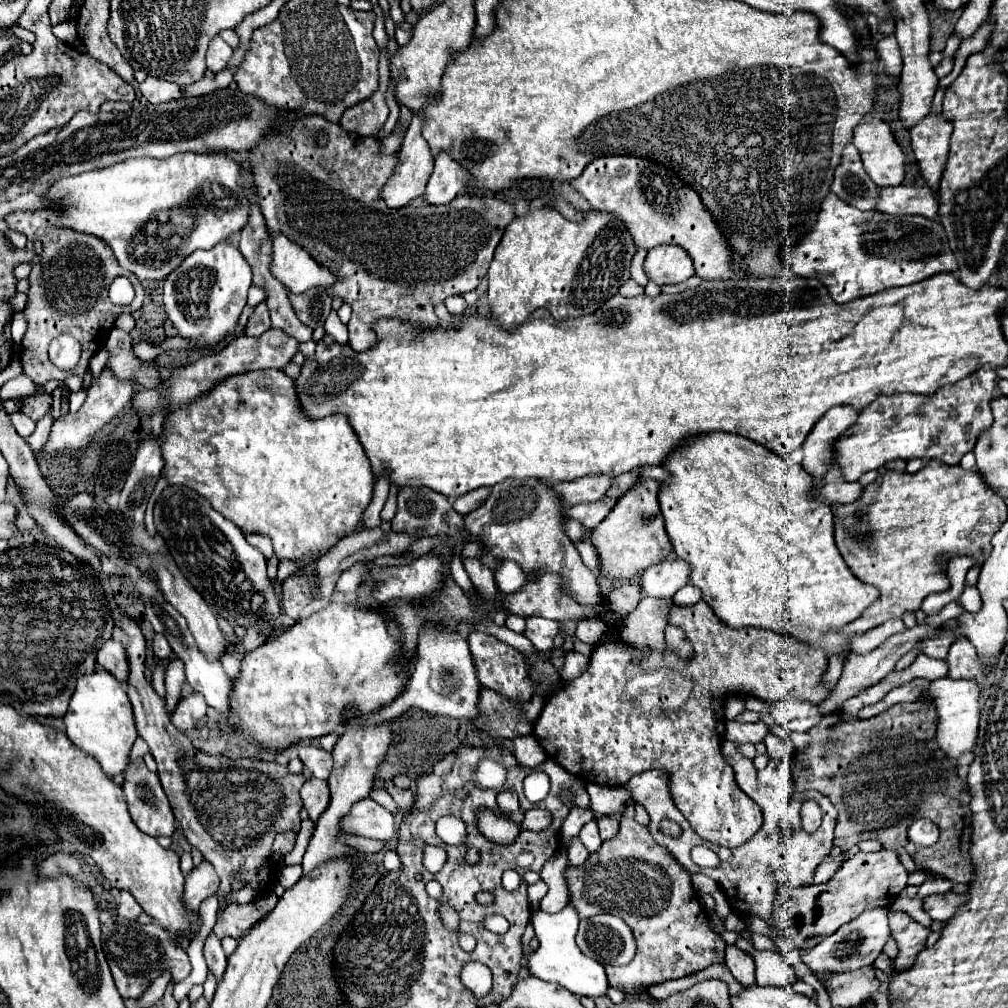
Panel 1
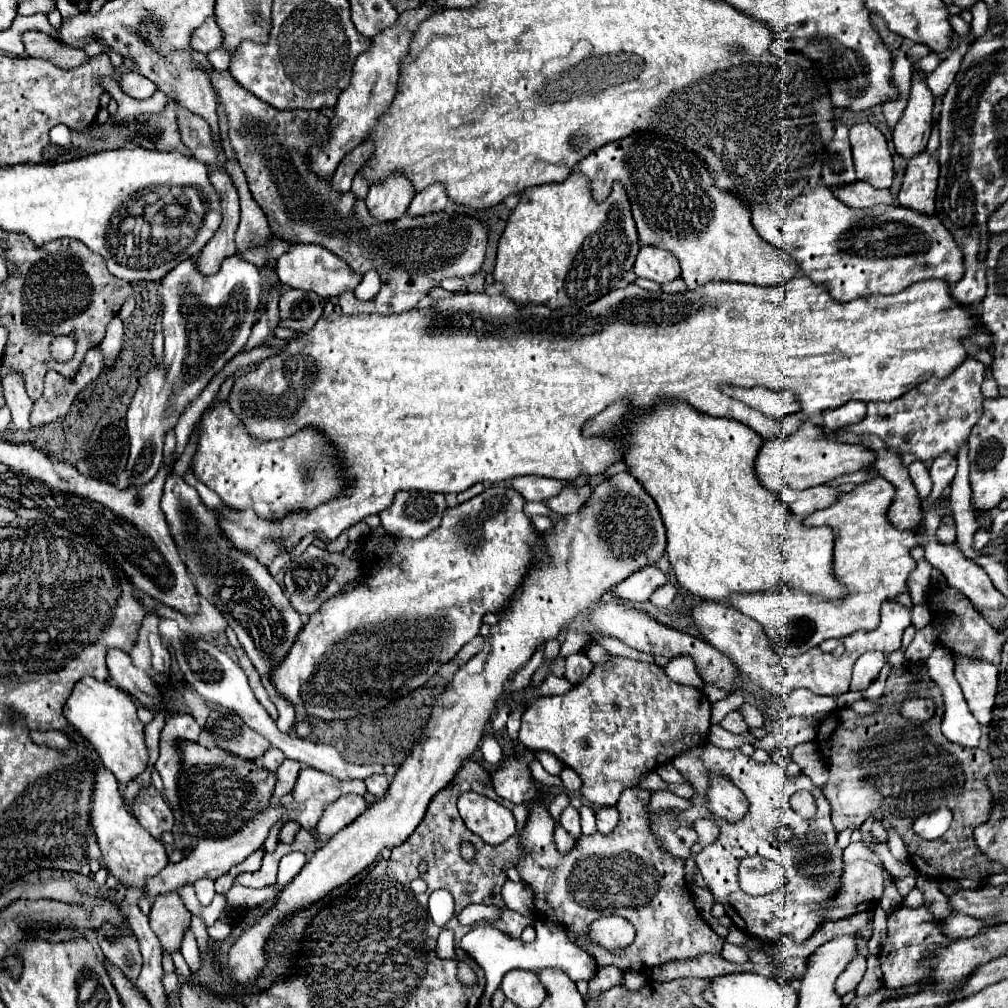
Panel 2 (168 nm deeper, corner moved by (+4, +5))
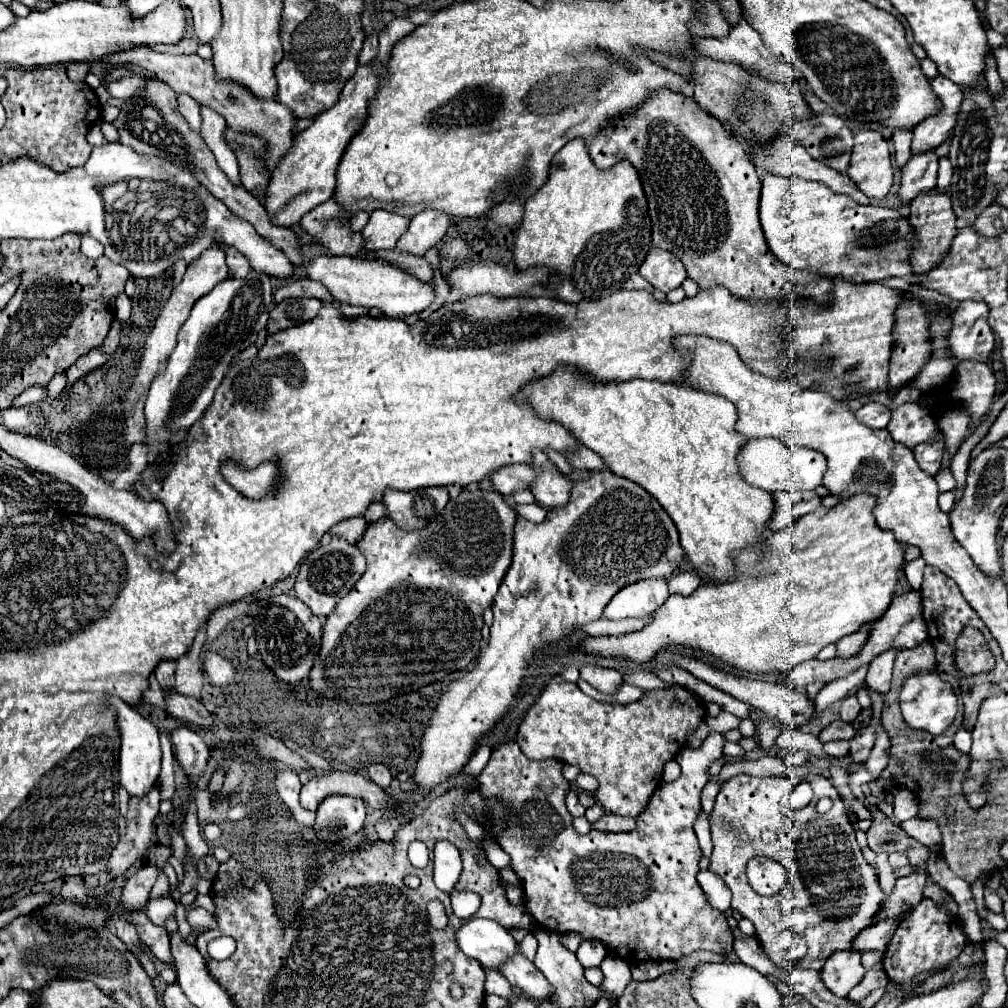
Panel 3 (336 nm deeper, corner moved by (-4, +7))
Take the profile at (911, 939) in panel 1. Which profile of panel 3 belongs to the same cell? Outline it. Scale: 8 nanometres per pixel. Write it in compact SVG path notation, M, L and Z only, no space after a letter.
M924 898L916 908L910 910L908 918L898 922L898 928L886 948L884 954L884 972L894 984L902 984L914 978L920 972L942 968L958 958L964 950L968 938L962 932L962 924L956 916L938 908L938 904L930 898Z

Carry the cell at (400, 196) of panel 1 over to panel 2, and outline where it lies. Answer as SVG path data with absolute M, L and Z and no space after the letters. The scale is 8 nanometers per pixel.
M390 176L380 186L372 186L366 196L368 212L376 222L394 222L402 218L414 198L414 190L410 182L402 176Z

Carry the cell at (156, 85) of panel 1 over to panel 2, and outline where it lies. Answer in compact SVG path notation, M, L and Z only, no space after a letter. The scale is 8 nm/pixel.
M126 70L120 76L118 84L120 84L120 90L124 94L128 94L128 96L132 96L136 100L146 100L156 92L154 84L148 78L144 78L140 72L136 72L136 70Z

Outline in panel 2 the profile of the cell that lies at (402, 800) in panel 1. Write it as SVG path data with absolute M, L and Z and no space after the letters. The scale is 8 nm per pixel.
M372 774L372 776L366 778L364 782L366 782L368 792L370 792L372 796L376 796L376 798L382 798L382 796L386 794L386 790L388 790L388 778L386 778L386 776Z

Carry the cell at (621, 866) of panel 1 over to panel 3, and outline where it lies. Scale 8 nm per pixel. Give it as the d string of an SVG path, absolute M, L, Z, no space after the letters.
M710 732L708 738L702 742L700 748L682 748L680 754L678 754L678 764L682 768L682 774L678 780L674 782L662 782L656 792L652 794L648 806L642 810L642 814L636 818L636 828L632 832L626 832L626 834L610 834L610 832L600 832L600 830L592 830L588 832L586 836L578 836L572 828L572 816L570 812L566 810L566 804L564 804L564 798L566 798L566 792L570 790L570 784L568 780L564 780L562 776L562 762L550 758L550 760L530 760L522 754L520 746L516 742L508 742L508 744L502 744L500 748L492 750L492 756L486 764L486 768L482 770L480 778L478 778L478 788L482 792L482 796L500 796L504 802L508 802L512 806L512 822L510 822L510 828L506 832L500 832L498 834L498 844L502 846L502 850L506 850L510 854L510 868L518 874L520 882L522 882L522 890L524 890L524 896L526 896L526 902L524 906L528 908L528 912L536 918L538 924L542 924L544 928L548 930L554 930L554 932L578 932L582 934L584 940L600 940L612 954L618 954L620 958L626 958L628 962L644 962L644 960L680 960L680 956L690 956L692 952L698 952L698 950L708 950L708 952L714 952L714 954L728 954L732 952L732 946L734 946L734 936L732 936L732 930L728 928L726 924L726 918L720 910L708 906L706 898L704 898L704 892L702 888L698 886L696 882L696 874L698 874L698 862L700 862L700 846L698 846L698 840L696 840L696 834L694 834L694 820L698 818L700 814L700 792L702 788L706 786L708 782L708 766L722 758L722 750L724 750L724 744L726 744L726 738L720 734L720 732Z

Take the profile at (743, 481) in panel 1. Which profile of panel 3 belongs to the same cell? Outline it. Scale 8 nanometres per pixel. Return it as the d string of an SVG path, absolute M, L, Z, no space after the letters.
M558 368L558 370L556 370L554 374L550 374L548 378L540 380L540 382L534 382L534 384L530 384L528 388L524 388L518 396L522 396L522 400L528 398L530 404L534 406L534 410L536 410L542 418L546 418L546 420L556 420L556 422L560 422L562 426L566 426L568 430L572 430L574 436L576 436L578 440L582 440L582 444L584 444L586 448L598 452L598 454L606 460L608 468L610 468L614 474L624 476L624 478L628 478L628 480L640 484L642 488L646 488L646 490L662 504L662 508L672 516L672 520L674 520L674 524L676 524L676 528L678 528L678 532L680 532L680 544L682 544L682 548L684 548L684 554L686 554L690 566L694 568L694 572L696 572L704 582L714 582L714 584L722 582L722 584L724 584L724 582L736 580L736 578L738 578L738 570L736 570L734 554L736 554L738 550L744 550L744 548L754 548L754 550L760 552L760 548L764 546L764 540L766 540L766 536L768 536L768 532L770 532L770 530L768 530L768 522L770 522L770 516L774 516L774 498L772 498L770 492L750 486L750 484L742 478L742 474L740 474L740 470L738 470L738 460L736 460L736 458L738 458L738 452L746 446L746 442L750 442L750 438L748 438L748 436L742 436L740 432L736 432L734 424L736 424L736 420L738 420L738 410L734 408L734 404L730 404L730 400L726 400L726 398L722 398L722 396L706 394L706 392L702 392L702 390L694 390L694 388L690 388L690 386L686 386L686 384L668 384L668 382L656 382L656 380L630 380L630 382L620 382L620 384L614 384L614 382L612 382L612 384L596 384L596 382L586 380L584 376L578 376L572 368Z

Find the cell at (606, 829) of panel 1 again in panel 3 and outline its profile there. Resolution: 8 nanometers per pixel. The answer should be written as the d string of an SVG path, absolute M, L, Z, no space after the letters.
M612 812L604 814L598 822L592 824L592 828L602 830L602 832L630 832L636 828L634 818L624 818L624 816L614 816Z

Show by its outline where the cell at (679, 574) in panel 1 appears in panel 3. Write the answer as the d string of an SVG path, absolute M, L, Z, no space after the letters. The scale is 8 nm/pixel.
M664 578L640 580L638 584L628 584L622 592L616 592L614 600L604 608L604 618L642 618L656 612L668 598L668 586Z

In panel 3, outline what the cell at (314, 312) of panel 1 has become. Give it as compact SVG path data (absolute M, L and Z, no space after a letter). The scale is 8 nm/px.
M286 298L270 312L270 320L266 328L270 334L274 334L278 330L304 324L314 316L318 316L322 306L324 302L318 298Z

